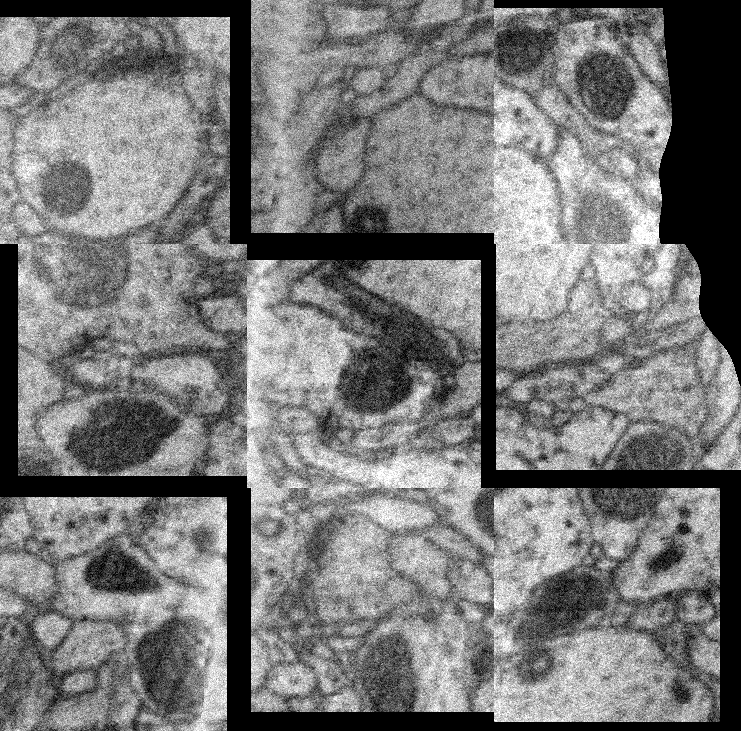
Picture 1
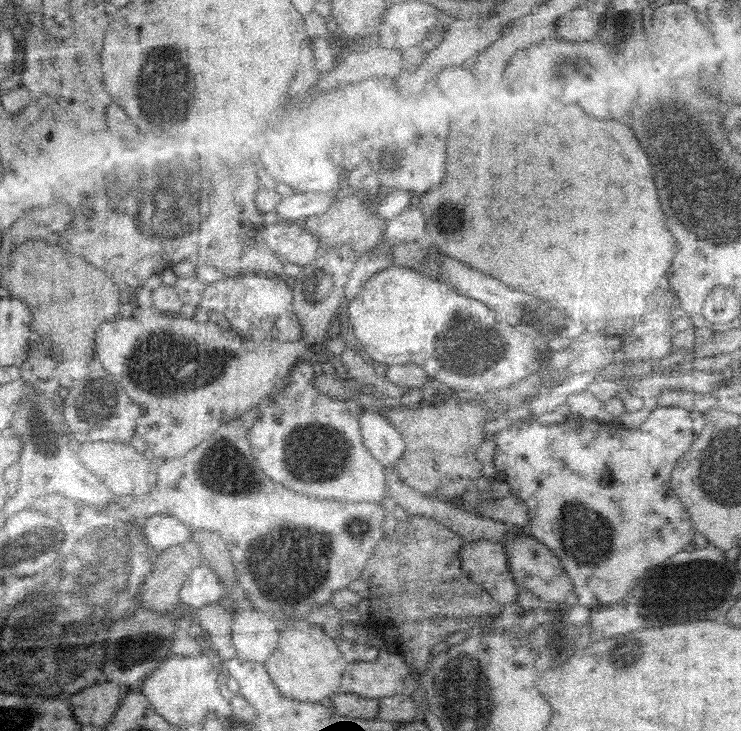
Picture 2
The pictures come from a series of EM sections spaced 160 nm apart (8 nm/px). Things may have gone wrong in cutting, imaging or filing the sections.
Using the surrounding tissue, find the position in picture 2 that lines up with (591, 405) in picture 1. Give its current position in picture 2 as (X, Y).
(670, 408)

